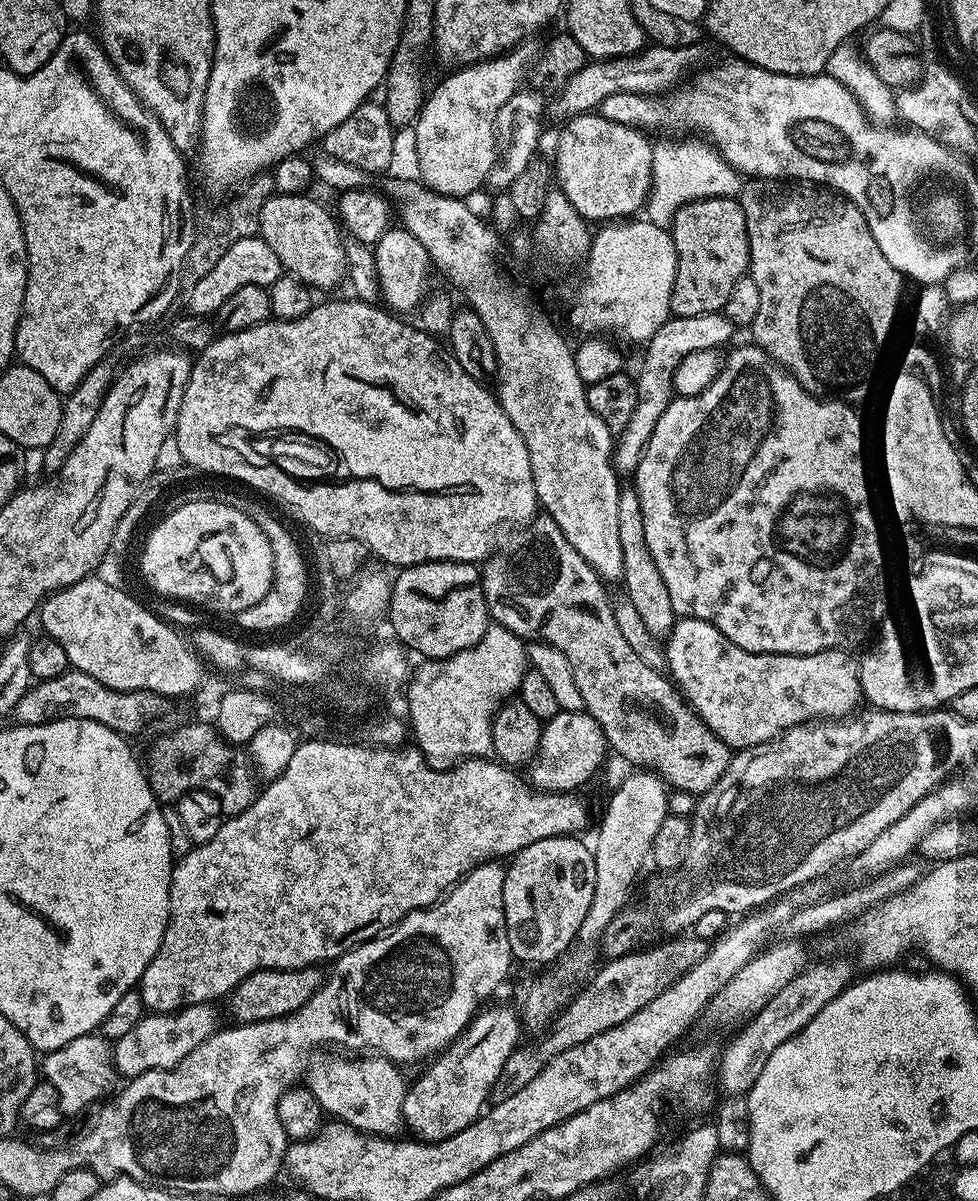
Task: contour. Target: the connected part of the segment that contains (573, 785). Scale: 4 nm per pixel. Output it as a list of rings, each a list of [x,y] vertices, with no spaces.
[[[561,711],[554,718],[543,721],[540,741],[531,757],[531,787],[537,792],[575,793],[596,772],[600,755],[609,751],[608,741],[604,739],[602,726],[586,711]]]

